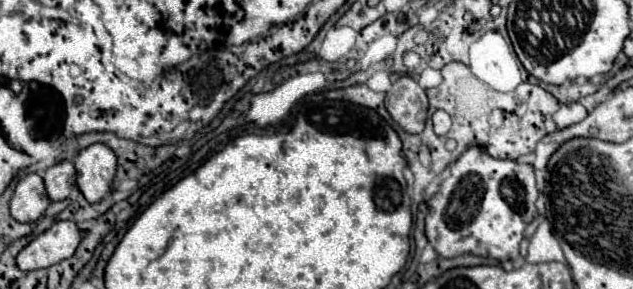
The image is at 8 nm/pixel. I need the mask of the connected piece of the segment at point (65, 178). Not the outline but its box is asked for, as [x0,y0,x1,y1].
[44,160,76,200]

